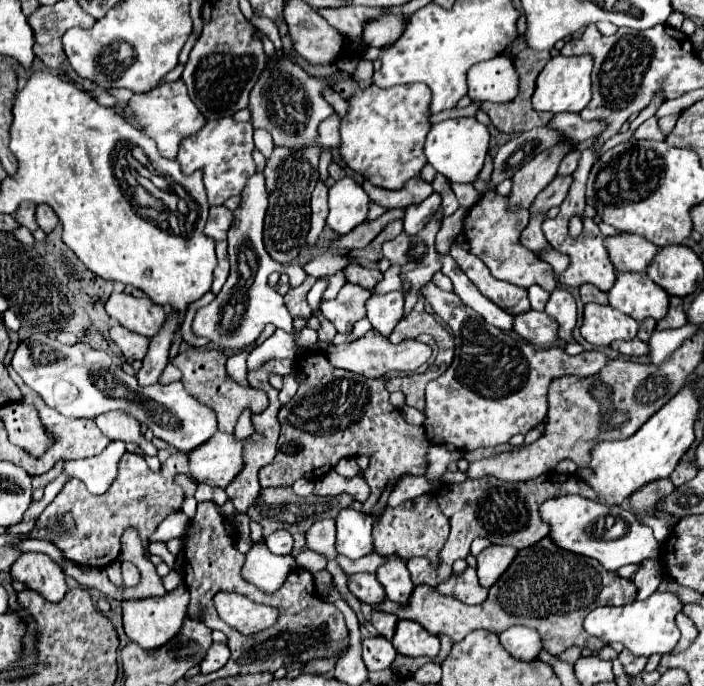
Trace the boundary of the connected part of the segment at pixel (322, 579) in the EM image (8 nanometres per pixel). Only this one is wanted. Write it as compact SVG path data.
M322 569L322 571L318 571L318 573L314 575L314 583L316 583L318 595L324 597L324 599L328 599L328 595L330 595L330 591L332 591L332 587L334 587L332 575L330 575L326 569Z

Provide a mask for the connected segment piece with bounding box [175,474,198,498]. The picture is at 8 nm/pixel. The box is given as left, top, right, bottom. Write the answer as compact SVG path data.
M179 474L175 477L175 482L183 488L186 498L193 497L198 486L197 481L193 481L183 474Z

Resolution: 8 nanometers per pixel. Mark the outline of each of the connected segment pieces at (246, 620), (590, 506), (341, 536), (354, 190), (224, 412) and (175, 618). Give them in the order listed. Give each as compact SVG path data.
M228 591L214 595L214 607L218 611L218 617L240 633L258 633L266 627L272 627L280 615L276 607L258 605L238 593Z
M564 495L544 501L540 507L540 515L550 523L550 537L558 547L574 551L578 555L594 557L608 571L618 571L624 565L640 563L648 557L660 557L660 543L654 539L652 529L640 523L636 515L626 507L610 507L578 495Z
M350 507L340 509L336 517L335 548L338 554L348 559L360 559L372 553L372 519Z
M344 177L328 189L328 205L328 227L344 235L366 219L370 197L366 197L366 191L352 177Z
M186 349L174 357L174 365L182 371L182 385L184 389L196 399L202 401L206 407L214 409L218 417L218 431L222 433L232 433L236 419L240 413L250 407L252 413L262 413L268 407L268 397L262 389L252 389L252 387L242 387L236 381L232 381L226 375L224 369L226 355L216 349Z
M186 585L176 587L172 593L154 597L154 599L126 599L122 601L122 615L124 615L124 631L126 635L142 645L144 649L156 649L158 645L164 645L168 639L172 639L186 617L186 605L188 605L188 589Z

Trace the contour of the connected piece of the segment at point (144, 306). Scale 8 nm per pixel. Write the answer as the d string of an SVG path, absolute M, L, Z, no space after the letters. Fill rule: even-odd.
M112 293L106 301L106 313L122 327L152 337L164 323L164 309L154 305L148 297L134 297L130 293Z

